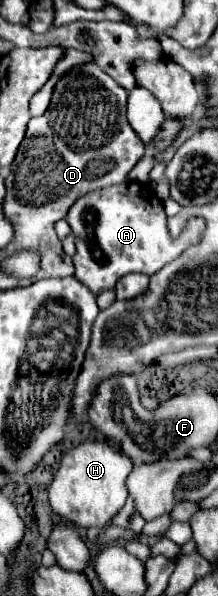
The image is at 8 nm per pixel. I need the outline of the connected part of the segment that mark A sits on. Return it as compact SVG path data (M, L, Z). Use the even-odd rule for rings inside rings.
M128 180L82 196L70 208L68 224L76 236L76 278L94 294L114 288L116 280L130 272L150 276L178 256L176 240L168 232L164 206L148 184Z

